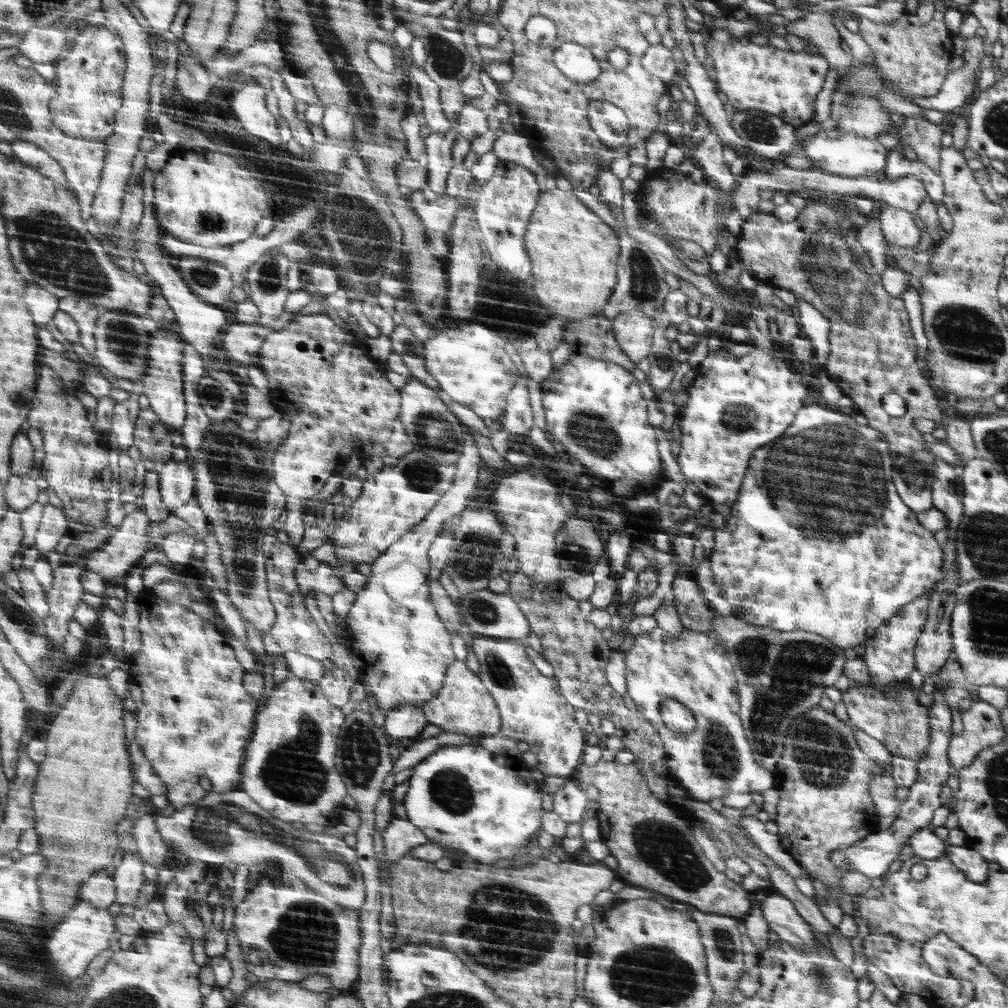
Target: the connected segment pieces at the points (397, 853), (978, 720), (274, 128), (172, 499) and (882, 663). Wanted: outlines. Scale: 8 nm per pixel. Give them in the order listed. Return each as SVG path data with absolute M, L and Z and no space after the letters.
M397 816L390 821L390 824L386 827L386 830L384 830L382 835L384 841L384 856L386 861L382 864L378 862L379 872L380 866L388 866L390 870L392 864L394 864L394 862L398 862L398 860L404 857L404 854L408 853L410 849L431 842L415 824L412 824L412 822L408 819L404 820Z
M974 701L971 708L962 713L963 731L952 735L947 757L957 773L969 766L979 751L1000 743L1007 735L1002 725L1001 711L984 701Z
M258 76L256 81L248 79L247 84L242 86L246 86L246 88L244 90L236 89L231 98L237 120L252 136L258 137L272 146L280 146L278 124L276 124L274 116L266 110L264 90L258 86Z
M170 461L159 466L161 473L161 491L170 510L187 505L196 498L197 474L190 466L192 462Z
M932 586L930 595L922 595L920 599L906 605L889 623L878 629L875 636L865 640L866 653L861 658L864 659L864 663L868 667L872 685L876 687L896 686L896 684L906 682L908 676L912 674L914 652L917 649L916 640L920 639L922 628L925 627L929 619L930 598L932 598L932 592L936 586Z

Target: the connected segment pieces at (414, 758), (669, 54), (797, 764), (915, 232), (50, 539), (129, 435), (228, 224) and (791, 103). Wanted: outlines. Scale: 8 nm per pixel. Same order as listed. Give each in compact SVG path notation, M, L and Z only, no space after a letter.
M442 732L428 739L420 739L401 752L398 758L394 758L395 761L391 772L392 774L396 774L396 772L402 772L402 770L413 768L444 745L460 744L463 741L466 744L478 744L479 737L481 736L475 737L465 734Z
M662 43L650 45L642 55L641 65L650 74L664 82L672 82L672 77L679 68L679 57L675 51L666 49Z
M819 704L810 711L798 715L790 725L789 734L785 739L784 755L777 764L777 774L774 788L779 794L776 805L776 819L778 835L784 850L806 869L810 876L818 878L823 884L841 888L843 895L839 902L843 914L852 915L854 907L852 898L871 891L872 879L862 873L846 873L839 879L839 870L830 861L833 851L840 847L847 847L860 842L865 836L873 835L879 828L874 801L869 793L871 778L885 771L872 757L868 756L857 743L855 727L850 722L840 722L834 714L824 712Z
M885 208L880 212L877 221L882 228L882 235L894 248L914 247L920 240L920 230L914 224L914 214L906 209Z
M47 504L44 508L46 508L46 514L43 514L44 522L36 536L35 545L48 556L60 546L62 538L72 530L64 509L52 504Z
M133 382L134 389L131 392L130 400L119 402L115 408L115 419L113 422L113 432L117 435L118 445L129 450L129 448L138 442L136 436L137 422L140 409L139 396L144 392L143 385L139 382Z
M178 150L156 180L155 213L164 231L209 247L248 241L268 210L262 184L230 154Z
M705 35L707 54L713 58L716 68L715 84L736 111L762 110L793 125L795 130L813 121L814 101L822 91L830 69L824 56L794 51L787 53L771 44L752 43L747 37L735 43L722 43Z

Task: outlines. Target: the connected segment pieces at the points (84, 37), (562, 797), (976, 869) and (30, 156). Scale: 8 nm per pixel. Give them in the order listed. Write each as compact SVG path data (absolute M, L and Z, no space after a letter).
M84 23L69 52L55 64L60 94L51 102L54 123L70 136L110 139L118 112L125 104L124 82L129 67L125 40L105 25Z
M570 778L553 794L552 810L567 823L578 822L585 814L587 802L584 790Z
M947 844L943 857L948 857L958 869L965 872L972 882L986 882L988 878L988 861L968 845L955 846Z
M17 140L11 144L16 158L20 161L38 169L40 173L53 178L60 184L71 185L66 170L45 148L26 140Z

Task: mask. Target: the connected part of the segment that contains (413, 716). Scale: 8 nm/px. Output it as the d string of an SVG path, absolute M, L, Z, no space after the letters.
M401 704L385 714L384 731L390 738L419 736L429 724L424 709L413 704Z

